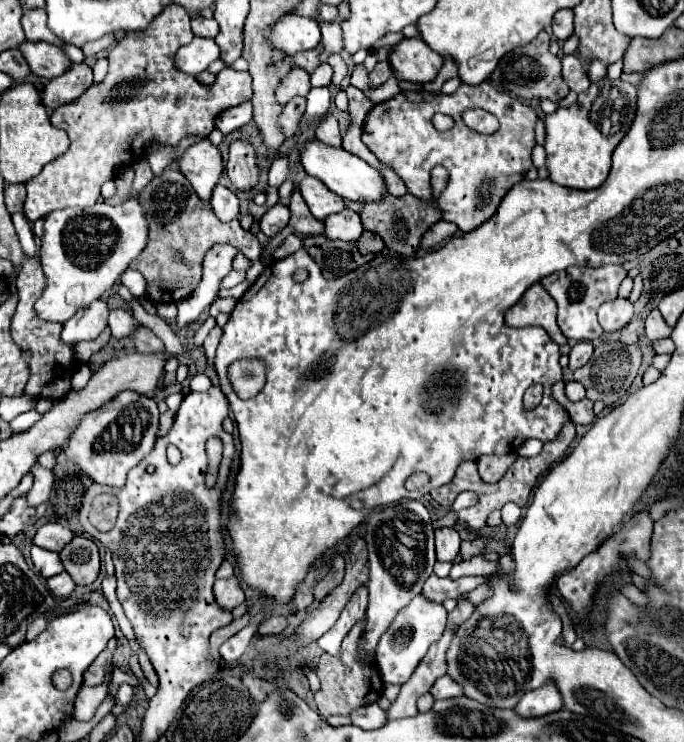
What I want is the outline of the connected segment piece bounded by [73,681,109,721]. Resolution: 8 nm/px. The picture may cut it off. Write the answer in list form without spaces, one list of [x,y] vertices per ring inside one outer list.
[[[105,681],[105,685],[101,687],[85,687],[77,693],[75,707],[73,707],[73,717],[77,721],[89,721],[95,715],[97,707],[107,697],[107,685],[109,681]]]

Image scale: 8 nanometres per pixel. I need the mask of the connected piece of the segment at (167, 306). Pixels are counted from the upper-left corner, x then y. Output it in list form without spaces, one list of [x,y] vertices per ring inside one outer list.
[[[174,302],[159,303],[156,305],[157,314],[165,321],[173,322],[177,318],[177,305]]]

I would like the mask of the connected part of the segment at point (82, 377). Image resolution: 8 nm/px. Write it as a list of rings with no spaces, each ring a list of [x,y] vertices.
[[[81,365],[81,369],[77,369],[75,375],[73,375],[73,389],[75,391],[77,389],[83,389],[89,379],[91,379],[91,369],[87,365]]]

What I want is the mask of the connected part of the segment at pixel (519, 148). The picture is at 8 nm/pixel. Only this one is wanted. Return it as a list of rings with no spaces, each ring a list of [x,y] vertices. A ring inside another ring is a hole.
[[[461,83],[451,95],[401,91],[397,97],[377,103],[365,119],[361,139],[379,161],[393,165],[411,195],[425,201],[433,201],[431,171],[435,165],[443,165],[449,171],[449,183],[437,197],[437,205],[443,211],[443,219],[457,223],[463,233],[469,233],[497,211],[505,193],[529,171],[531,149],[535,147],[535,119],[537,113],[529,105],[497,91],[489,83],[475,87]],[[471,107],[493,113],[499,119],[499,131],[481,135],[465,127],[461,113]],[[435,113],[447,113],[455,125],[449,131],[437,131],[431,123]]]

